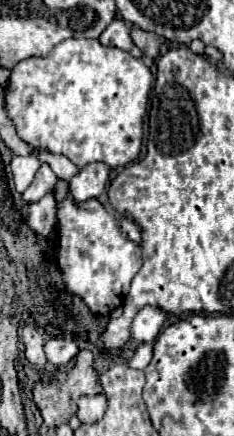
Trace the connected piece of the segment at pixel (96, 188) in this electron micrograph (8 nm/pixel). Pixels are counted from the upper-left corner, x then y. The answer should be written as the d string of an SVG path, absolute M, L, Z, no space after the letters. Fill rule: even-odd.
M87 163L69 179L69 193L75 201L87 201L99 197L105 191L111 169L105 163Z

